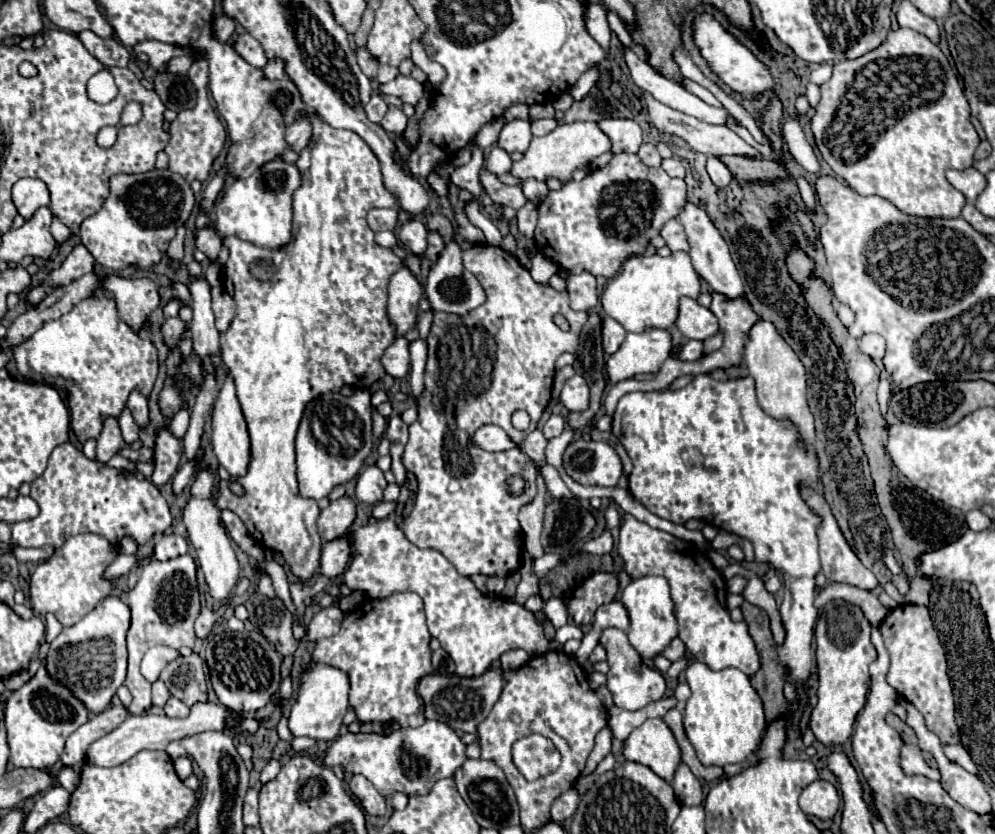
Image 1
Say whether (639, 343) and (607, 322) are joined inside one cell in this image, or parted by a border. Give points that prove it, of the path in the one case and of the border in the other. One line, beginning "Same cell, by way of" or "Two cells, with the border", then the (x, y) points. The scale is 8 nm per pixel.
Two cells, with the border (606, 356), (612, 355), (614, 352), (616, 352), (616, 350), (618, 350), (620, 344), (622, 344), (622, 342), (625, 340), (627, 333)

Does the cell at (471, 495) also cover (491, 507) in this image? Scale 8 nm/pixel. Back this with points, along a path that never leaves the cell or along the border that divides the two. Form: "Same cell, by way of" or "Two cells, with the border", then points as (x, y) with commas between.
Same cell, by way of (487, 503)

